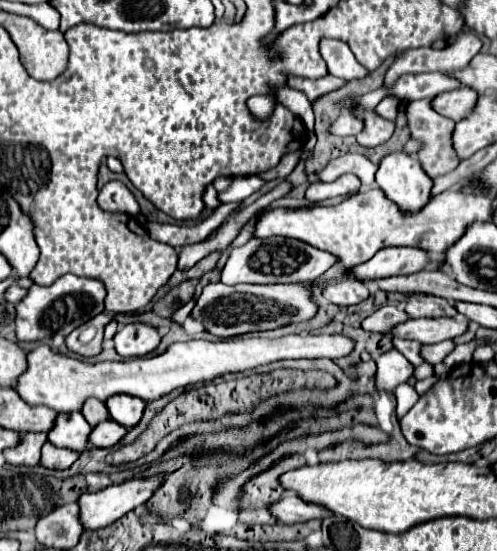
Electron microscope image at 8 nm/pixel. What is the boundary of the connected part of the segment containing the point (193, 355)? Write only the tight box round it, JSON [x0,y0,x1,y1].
[16,335,354,413]

